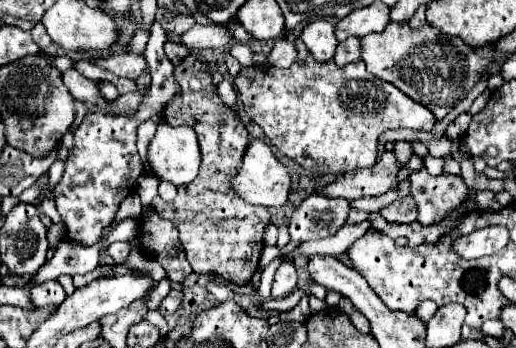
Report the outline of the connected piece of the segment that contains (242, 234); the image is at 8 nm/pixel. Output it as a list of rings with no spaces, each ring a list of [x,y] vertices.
[[[190,53],[174,67],[180,91],[168,105],[164,105],[162,119],[168,125],[194,127],[202,149],[200,173],[192,183],[180,185],[176,199],[172,203],[164,203],[164,209],[158,207],[158,203],[152,207],[160,217],[176,223],[186,257],[196,273],[214,273],[230,283],[244,285],[258,269],[262,235],[264,227],[270,223],[270,213],[264,207],[246,205],[230,187],[230,177],[234,177],[240,169],[250,137],[238,115],[220,99],[218,87],[212,81],[210,65],[200,63],[198,69],[196,59],[198,57]]]

